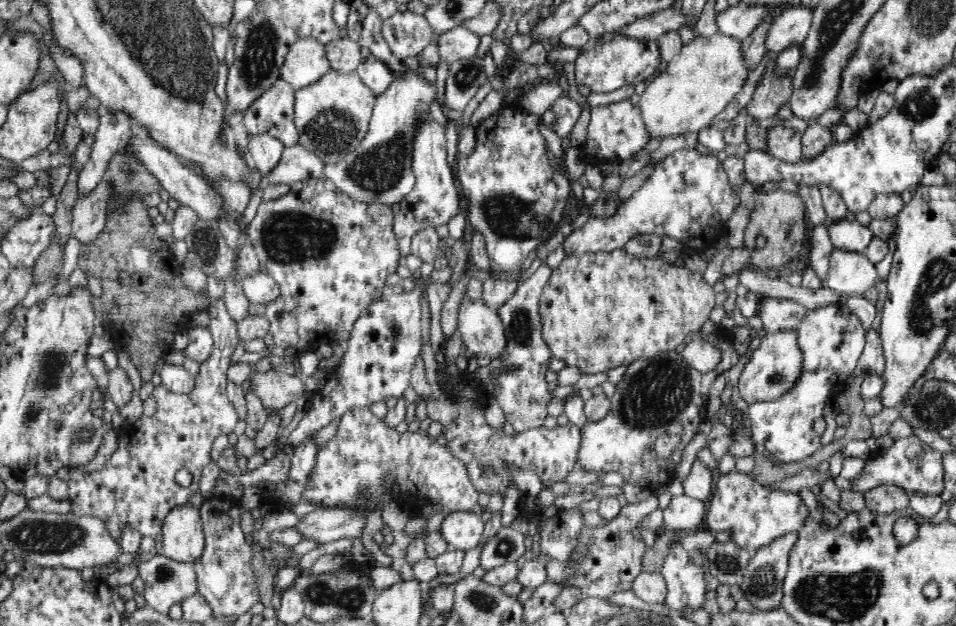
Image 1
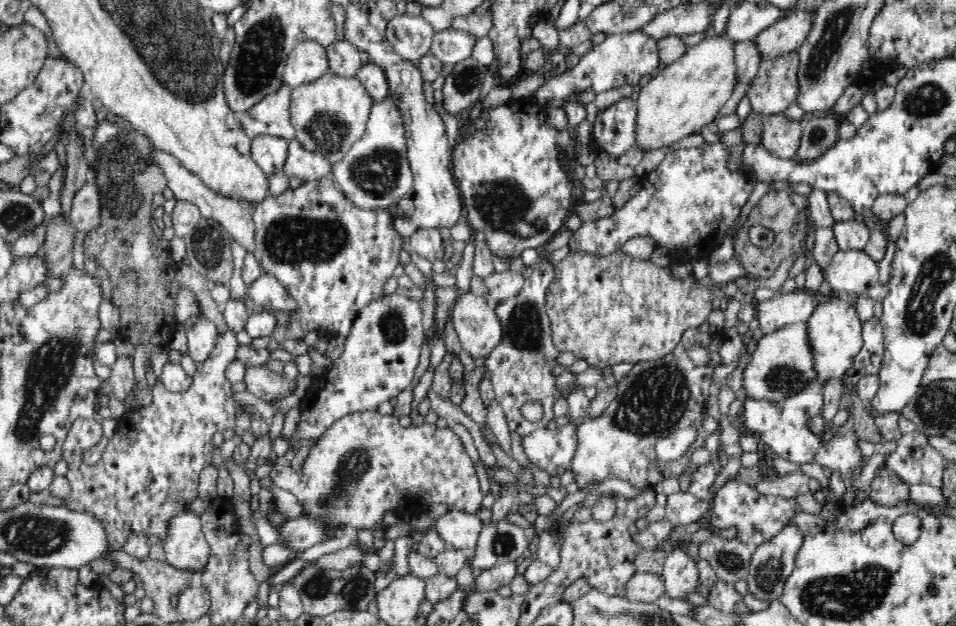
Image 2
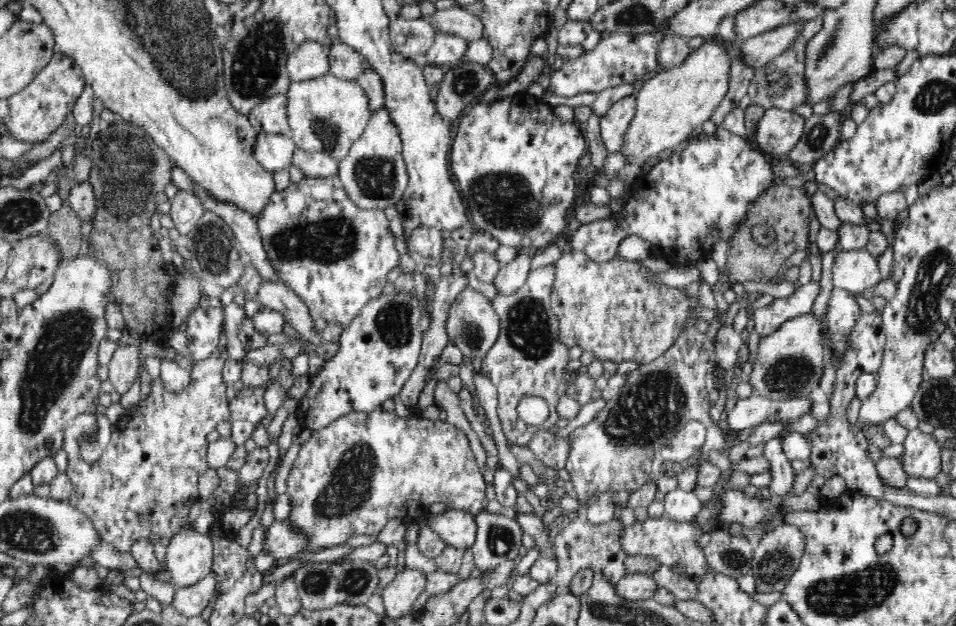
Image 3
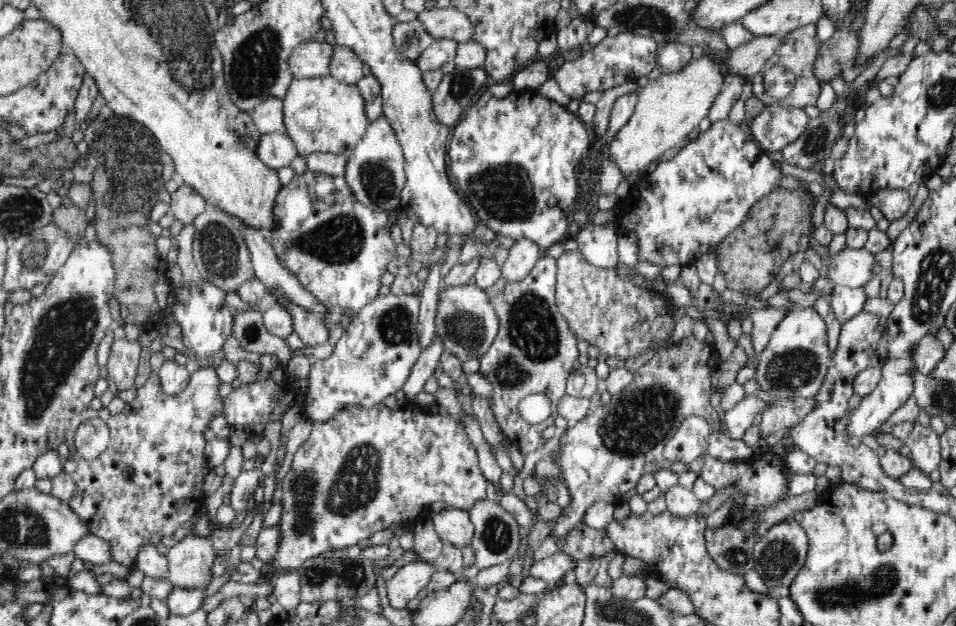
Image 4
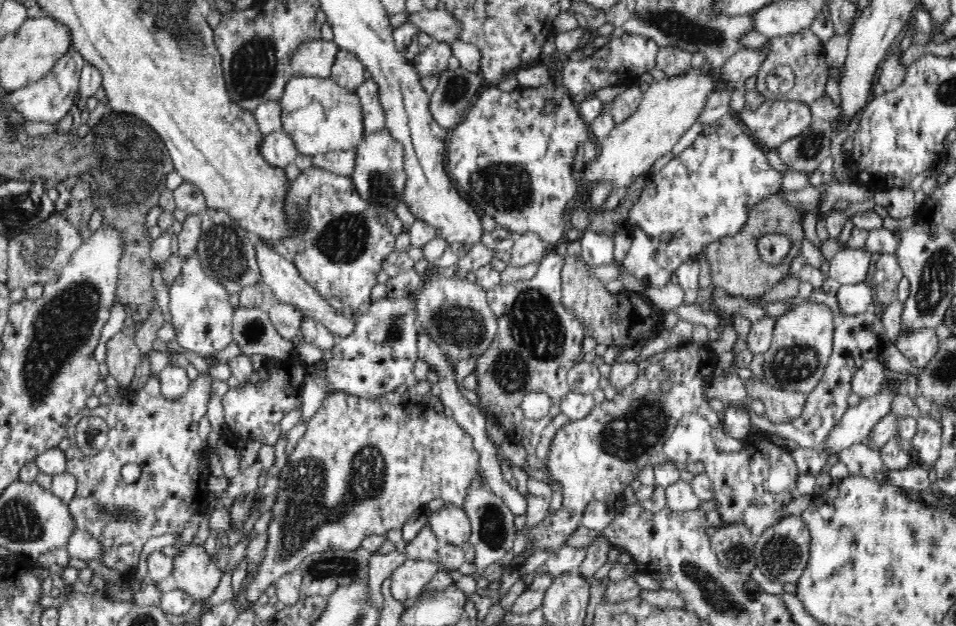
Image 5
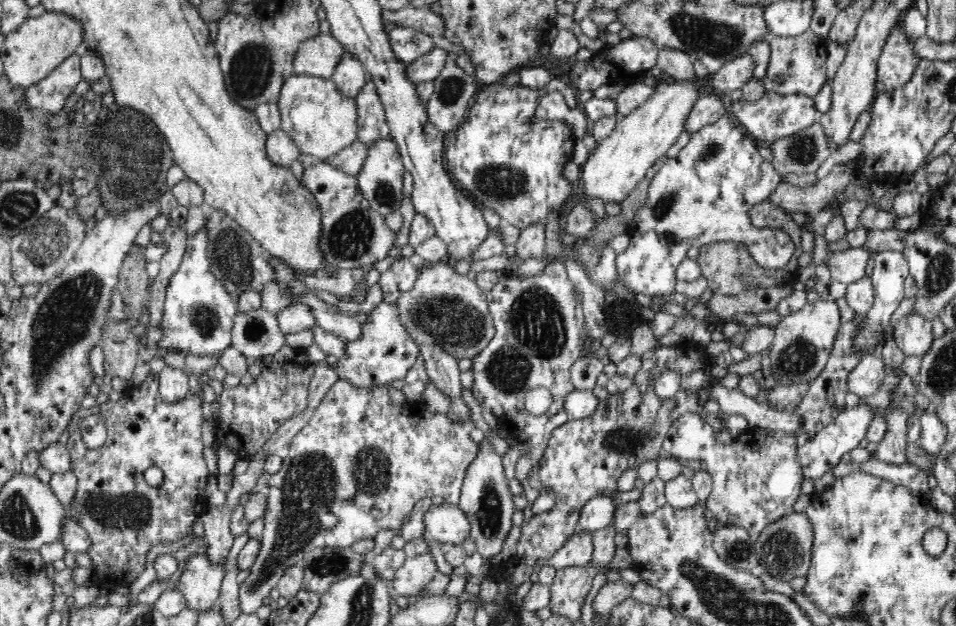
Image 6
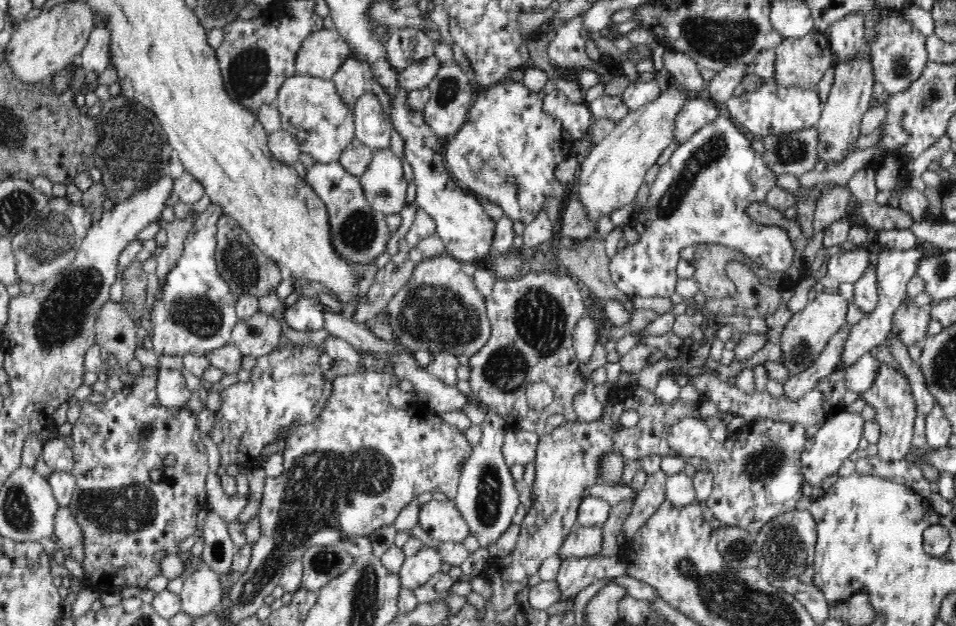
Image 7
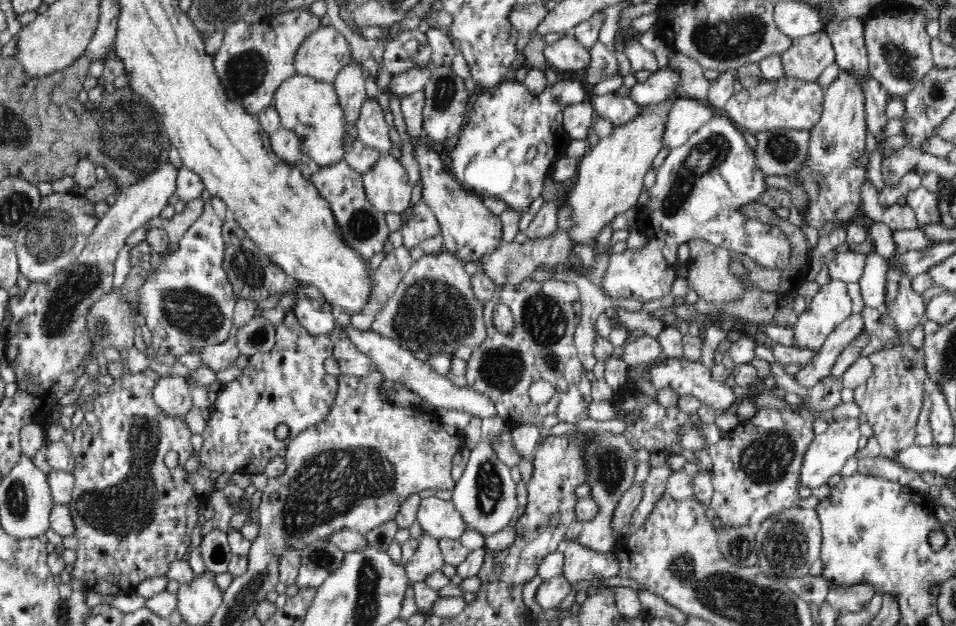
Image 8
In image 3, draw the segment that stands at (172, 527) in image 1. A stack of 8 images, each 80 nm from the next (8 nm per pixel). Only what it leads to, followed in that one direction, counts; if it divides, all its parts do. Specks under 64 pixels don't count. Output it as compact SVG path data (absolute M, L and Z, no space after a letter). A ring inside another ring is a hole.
M186 523L166 545L166 571L178 588L192 586L210 574L213 542L208 534L190 529Z

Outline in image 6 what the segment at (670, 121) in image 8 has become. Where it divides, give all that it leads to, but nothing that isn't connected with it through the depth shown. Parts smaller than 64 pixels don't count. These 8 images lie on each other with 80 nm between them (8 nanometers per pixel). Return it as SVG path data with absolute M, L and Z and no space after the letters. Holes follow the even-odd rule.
M714 94L700 96L690 107L688 114L684 117L683 131L688 134L695 133L706 124L717 121L725 113L722 99Z

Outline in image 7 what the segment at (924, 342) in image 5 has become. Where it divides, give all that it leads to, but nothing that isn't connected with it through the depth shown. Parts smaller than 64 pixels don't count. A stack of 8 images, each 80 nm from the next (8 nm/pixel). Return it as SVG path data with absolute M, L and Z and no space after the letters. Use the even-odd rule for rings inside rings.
M906 296L892 316L891 331L902 339L906 346L922 345L930 321L930 314L920 309L918 304L914 304L910 296Z

